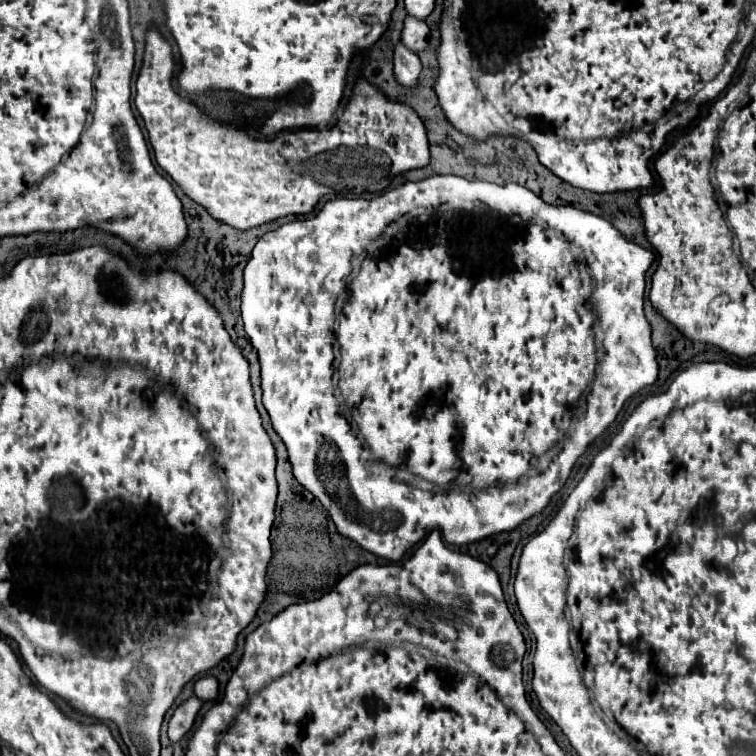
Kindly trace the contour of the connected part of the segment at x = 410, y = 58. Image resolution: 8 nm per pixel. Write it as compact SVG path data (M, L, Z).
M403 43L395 49L395 79L399 85L407 89L415 89L419 85L421 75L421 63L419 57L413 51L407 51Z

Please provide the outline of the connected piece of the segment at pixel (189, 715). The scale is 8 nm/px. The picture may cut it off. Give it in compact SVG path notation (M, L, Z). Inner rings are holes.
M191 695L187 701L183 701L173 711L173 715L169 719L169 727L167 727L167 735L169 735L169 739L173 743L179 741L181 737L185 737L193 729L193 723L195 723L199 707L201 707L201 699L197 699L195 695Z

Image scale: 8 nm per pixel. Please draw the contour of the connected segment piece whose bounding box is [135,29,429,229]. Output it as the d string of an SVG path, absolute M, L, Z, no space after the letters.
M149 29L143 67L137 77L135 107L145 121L145 129L149 129L149 141L161 169L167 171L193 201L203 205L215 219L231 227L249 229L285 215L309 215L323 197L361 197L363 193L379 193L389 187L393 177L429 163L427 133L419 115L411 107L391 103L365 79L357 81L353 95L345 111L339 115L335 127L285 130L278 133L275 139L255 139L251 135L243 135L237 125L223 125L205 117L189 99L179 97L171 83L173 69L175 61L169 43L155 29Z

